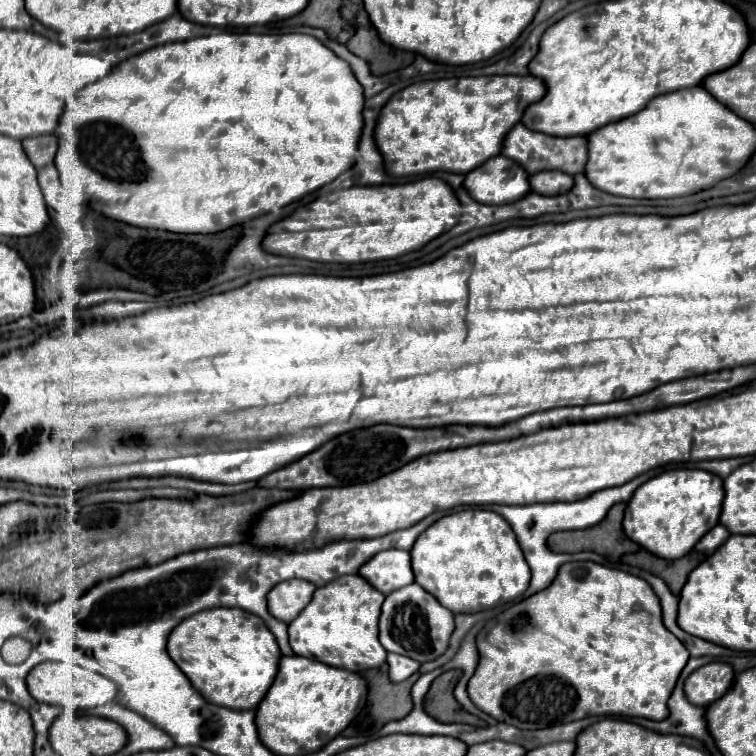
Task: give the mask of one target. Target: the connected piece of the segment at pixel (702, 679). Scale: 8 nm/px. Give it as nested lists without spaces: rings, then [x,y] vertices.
[[[710,662],[694,670],[684,682],[684,694],[688,702],[696,706],[708,706],[722,698],[734,682],[734,670],[726,662]]]

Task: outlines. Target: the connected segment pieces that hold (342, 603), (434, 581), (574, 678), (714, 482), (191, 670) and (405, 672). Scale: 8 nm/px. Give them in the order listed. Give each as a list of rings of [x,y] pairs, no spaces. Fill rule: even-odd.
[[[338,576],[316,588],[310,604],[290,622],[290,648],[298,656],[316,658],[328,666],[362,672],[380,668],[386,662],[386,650],[378,642],[378,616],[384,594],[376,592],[362,576]]]
[[[460,510],[436,520],[414,542],[414,580],[432,592],[450,612],[480,612],[522,596],[530,584],[530,568],[510,524],[490,510]]]
[[[596,562],[562,564],[548,588],[488,620],[476,636],[476,646],[480,660],[468,682],[470,700],[498,722],[524,730],[566,724],[590,714],[664,720],[668,716],[668,696],[688,662],[688,650],[662,624],[660,600],[656,600],[650,584]]]
[[[674,468],[644,482],[630,498],[624,514],[624,532],[630,540],[658,558],[678,560],[718,524],[724,500],[722,478],[704,470]]]
[[[210,608],[182,620],[168,636],[168,654],[206,702],[232,710],[254,710],[260,704],[278,672],[280,660],[280,650],[274,634],[258,616],[240,608]]]
[[[388,654],[388,674],[392,682],[402,682],[406,678],[410,678],[414,672],[418,672],[420,662],[408,658],[408,656],[400,656],[400,654]]]

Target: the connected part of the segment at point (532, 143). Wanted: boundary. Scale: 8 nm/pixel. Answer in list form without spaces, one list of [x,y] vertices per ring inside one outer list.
[[[520,122],[504,138],[504,148],[500,150],[500,154],[508,156],[510,160],[516,160],[528,174],[536,174],[540,170],[560,170],[566,174],[578,174],[584,172],[584,164],[586,164],[586,140],[584,136],[570,136],[570,138],[548,136],[542,132],[528,130]]]

